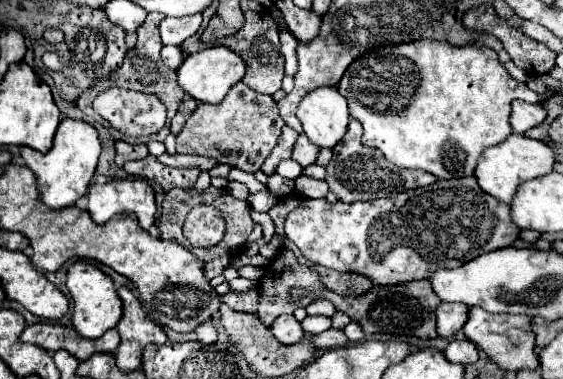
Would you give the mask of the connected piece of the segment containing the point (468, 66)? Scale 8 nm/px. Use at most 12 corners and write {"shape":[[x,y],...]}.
{"shape":[[492,49],[370,51],[338,91],[402,169],[472,177],[543,98]]}

